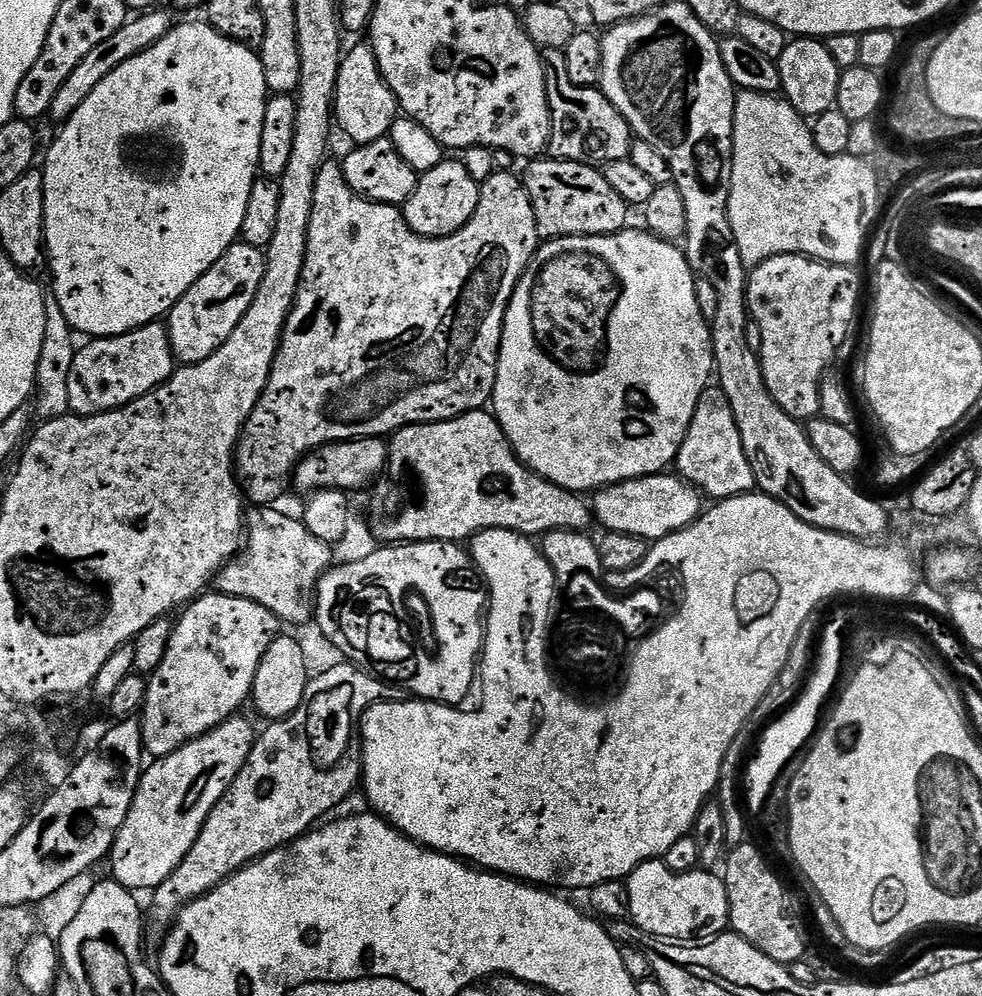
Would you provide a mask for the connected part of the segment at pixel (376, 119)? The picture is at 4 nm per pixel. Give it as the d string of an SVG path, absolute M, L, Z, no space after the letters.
M371 43L356 44L343 53L336 79L336 99L334 101L334 120L353 141L353 145L369 144L385 139L391 133L392 124L398 119L396 95L385 82L378 66Z

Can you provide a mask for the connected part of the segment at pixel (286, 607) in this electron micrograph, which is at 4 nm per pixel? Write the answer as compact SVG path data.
M253 507L246 516L246 543L213 577L219 595L258 602L288 625L311 621L314 614L314 587L333 567L333 547L316 539L301 519L278 511L277 507Z

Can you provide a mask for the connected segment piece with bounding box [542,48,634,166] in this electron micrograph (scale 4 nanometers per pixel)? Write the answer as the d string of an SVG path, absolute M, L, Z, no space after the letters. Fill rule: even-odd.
M543 49L542 59L552 119L552 136L548 139L547 151L558 160L573 160L593 166L629 159L634 139L632 127L604 97L603 91L599 87L574 86L574 82L570 82L566 58L561 49Z

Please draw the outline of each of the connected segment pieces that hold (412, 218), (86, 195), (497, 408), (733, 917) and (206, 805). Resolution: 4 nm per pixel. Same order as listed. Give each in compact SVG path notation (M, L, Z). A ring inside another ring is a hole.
M445 158L434 170L419 173L414 194L402 205L404 221L412 232L429 236L431 240L441 240L443 236L454 234L470 222L480 201L480 184L470 178L466 166L459 158Z
M201 22L201 24L180 24L180 23L177 23L177 24L176 24L176 25L175 25L175 26L174 26L174 27L173 27L173 28L171 28L171 30L169 30L169 31L168 31L168 33L166 33L166 34L165 34L165 36L163 36L163 37L162 37L162 38L161 38L161 39L160 39L160 41L158 41L158 42L157 42L157 43L156 43L156 44L155 44L155 45L154 45L154 46L150 46L150 47L149 47L149 48L147 48L147 50L146 50L146 51L144 51L144 52L143 52L143 53L142 53L142 54L138 54L138 55L137 55L137 56L135 56L135 57L134 57L134 58L130 58L130 59L129 59L129 60L127 60L127 61L126 61L126 62L122 62L122 66L118 66L118 70L113 70L113 72L111 72L111 73L110 73L110 74L106 74L106 78L102 78L102 82L98 82L98 87L97 87L97 88L95 88L95 89L94 89L94 90L93 90L93 92L91 92L91 93L90 93L90 98L86 98L86 102L82 102L82 106L78 106L78 110L74 110L74 114L73 114L73 115L72 115L72 116L71 116L71 118L69 118L69 120L66 120L66 121L63 121L63 124L62 124L62 127L61 127L61 128L64 128L64 129L62 129L62 130L61 130L61 132L60 132L60 133L58 133L58 134L57 134L57 136L56 136L56 141L54 141L54 142L53 142L53 144L52 144L52 145L50 145L50 146L49 146L49 148L48 148L48 157L46 157L46 158L45 158L45 160L44 160L44 165L42 165L42 171L43 171L43 173L44 173L44 247L45 247L45 249L46 249L46 264L47 264L47 267L49 267L49 266L50 266L50 267L52 267L52 283L50 283L50 289L51 289L51 290L52 290L52 292L53 292L53 294L54 294L54 295L56 295L56 296L57 296L57 298L58 298L58 305L59 305L59 306L61 306L61 308L62 308L62 314L64 314L64 315L65 315L65 318L66 318L66 322L68 322L68 323L69 323L69 326L70 326L70 327L71 327L71 328L72 328L72 330L73 330L73 333L76 333L76 334L79 334L79 335L80 335L80 332L81 332L81 334L82 334L82 335L84 335L84 338L99 338L99 337L101 337L101 336L121 336L121 335L122 335L122 334L126 334L126 333L127 333L127 332L132 332L132 331L134 331L134 329L135 329L135 328L141 328L141 327L142 327L142 326L146 326L146 325L147 325L147 324L154 324L154 323L157 323L157 321L159 321L159 320L160 320L160 319L161 319L161 318L164 318L164 317L167 317L167 315L168 315L168 313L169 313L169 312L171 312L171 311L172 311L172 307L174 307L174 306L175 306L175 305L176 305L176 303L178 303L178 302L179 302L179 300L181 300L181 299L182 299L182 298L183 298L183 296L184 296L184 295L185 295L185 294L186 294L186 290L190 290L190 286L194 286L194 282L198 282L198 278L199 278L199 277L200 277L200 276L201 276L201 275L202 275L202 274L206 274L206 270L210 270L210 266L214 266L214 262L218 262L218 258L222 258L222 254L226 254L226 250L227 250L227 249L228 249L228 247L230 247L230 245L232 245L232 244L234 244L234 243L237 243L237 240L238 240L238 237L239 237L239 234L240 234L240 231L241 231L241 230L242 230L242 218L246 218L246 202L250 202L250 190L251 190L251 189L252 189L252 187L253 187L253 186L254 186L254 182L255 182L255 181L256 181L256 180L257 180L257 179L258 179L258 173L259 173L259 172L260 172L260 147L261 147L261 146L262 146L262 118L266 118L266 106L267 106L267 105L268 105L268 102L269 102L269 99L270 99L270 93L269 93L269 91L268 91L268 87L267 87L267 86L266 86L266 74L265 74L265 73L264 73L264 71L263 71L263 70L262 70L262 62L261 62L261 61L260 61L260 57L259 57L259 55L257 55L257 53L256 53L256 52L255 52L255 51L253 51L253 49L251 49L251 48L248 48L248 47L247 47L247 46L245 46L245 45L244 45L244 44L239 44L239 43L238 43L238 42L234 42L234 41L233 41L233 40L231 40L231 39L230 39L230 38L226 38L226 37L225 37L225 36L223 36L223 34L221 34L221 32L219 32L219 31L218 31L218 30L214 30L214 29L213 29L213 28L212 28L212 25L211 25L211 24L209 24L209 23L207 23L207 22ZM155 136L164 136L164 137L165 137L165 138L167 138L167 139L168 139L168 142L169 142L169 143L170 143L170 145L171 145L171 147L172 147L172 148L173 148L173 149L175 149L175 151L176 151L176 152L177 152L177 150L178 150L178 151L180 151L180 169L178 169L178 170L177 170L177 172L176 172L176 176L172 176L172 175L169 175L169 176L168 176L168 177L167 177L167 178L157 178L157 177L156 177L156 176L155 176L155 175L152 175L152 174L145 174L145 173L143 173L143 172L141 172L141 171L140 171L140 169L139 169L139 168L137 168L137 167L135 167L135 166L133 166L133 165L132 165L132 164L131 164L131 163L130 163L130 160L129 160L129 158L128 158L128 157L126 157L126 156L125 156L125 149L126 149L126 148L128 148L128 146L129 146L129 144L130 144L130 142L133 142L133 141L141 141L141 140L143 140L143 139L145 139L145 138L147 138L147 137L155 137Z
M625 230L615 232L613 236L563 236L557 240L544 240L528 263L528 269L522 274L504 315L500 361L490 401L491 411L503 426L516 455L532 471L544 476L551 484L569 488L577 494L588 494L639 476L663 473L667 469L664 467L667 464L669 467L675 461L690 430L694 410L714 376L712 330L702 310L698 310L698 277L688 265L687 255L681 249L679 252L675 243L661 240L648 230L641 231Z
M745 842L727 853L723 868L722 879L728 891L731 931L746 938L746 942L753 944L755 948L762 950L762 954L774 958L779 964L791 966L803 961L804 932L788 909L788 896L784 893L783 882L772 873L763 854L751 842Z
M237 714L217 728L211 730L197 740L191 740L178 750L174 750L169 756L159 757L147 769L143 769L140 785L136 788L134 802L126 814L126 822L118 830L116 840L112 844L110 861L112 860L111 879L124 888L148 888L155 890L159 884L166 882L170 874L186 858L190 846L198 838L206 818L214 810L216 803L228 792L228 787L234 782L234 778L242 770L242 766L248 760L252 745L256 743L257 729L252 729L248 720L243 720L243 715Z

